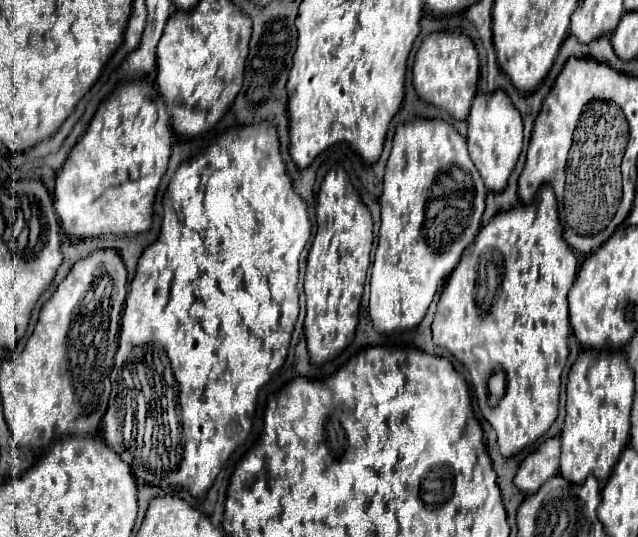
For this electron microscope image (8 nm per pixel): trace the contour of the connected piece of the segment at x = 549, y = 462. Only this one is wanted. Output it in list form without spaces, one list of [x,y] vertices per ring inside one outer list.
[[[550,437],[520,463],[514,477],[514,485],[522,493],[532,495],[534,491],[538,491],[538,487],[542,487],[542,483],[546,483],[546,479],[558,473],[558,459],[560,459],[560,439]]]

